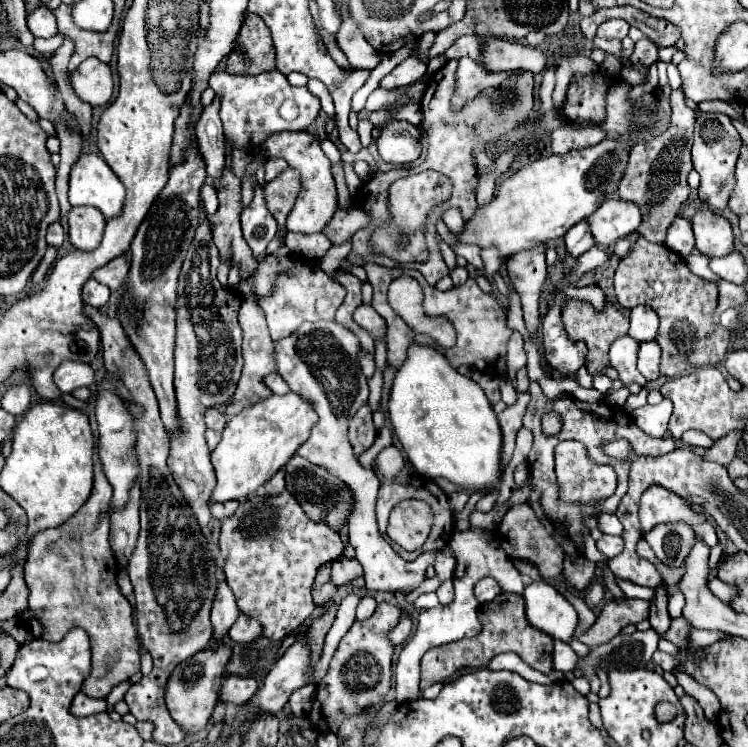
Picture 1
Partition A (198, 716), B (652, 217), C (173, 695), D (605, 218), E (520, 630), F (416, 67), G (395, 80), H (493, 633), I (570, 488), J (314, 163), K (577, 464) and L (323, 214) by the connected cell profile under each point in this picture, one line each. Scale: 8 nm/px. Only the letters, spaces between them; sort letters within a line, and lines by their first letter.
A C
B
D
E H
F G
I K
J L

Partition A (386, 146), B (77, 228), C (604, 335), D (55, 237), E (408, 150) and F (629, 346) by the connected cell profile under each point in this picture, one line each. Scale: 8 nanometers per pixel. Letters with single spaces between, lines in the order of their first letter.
A E
B
C
D
F

